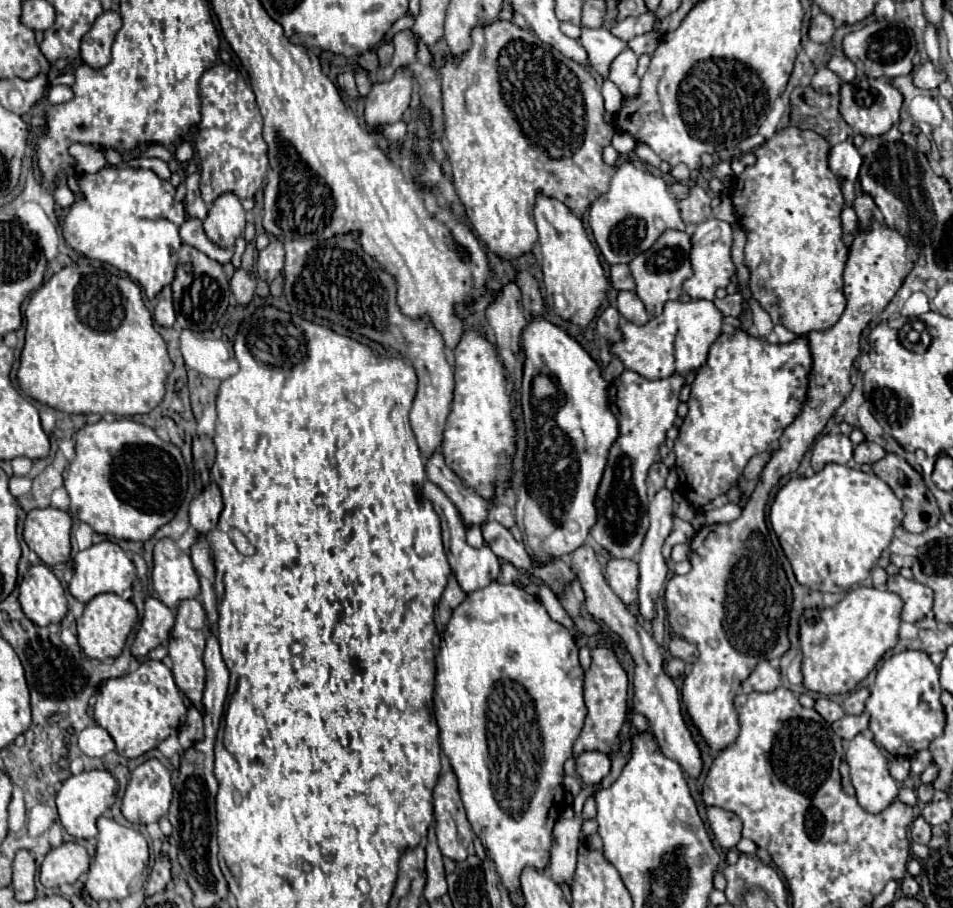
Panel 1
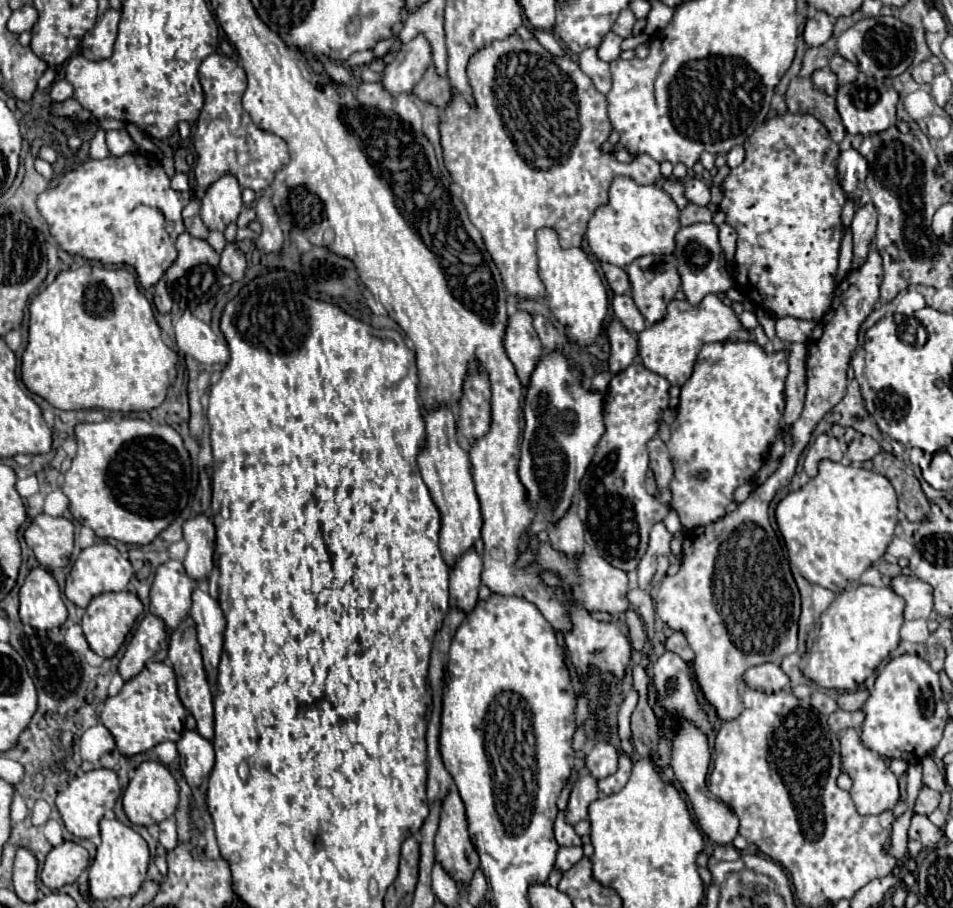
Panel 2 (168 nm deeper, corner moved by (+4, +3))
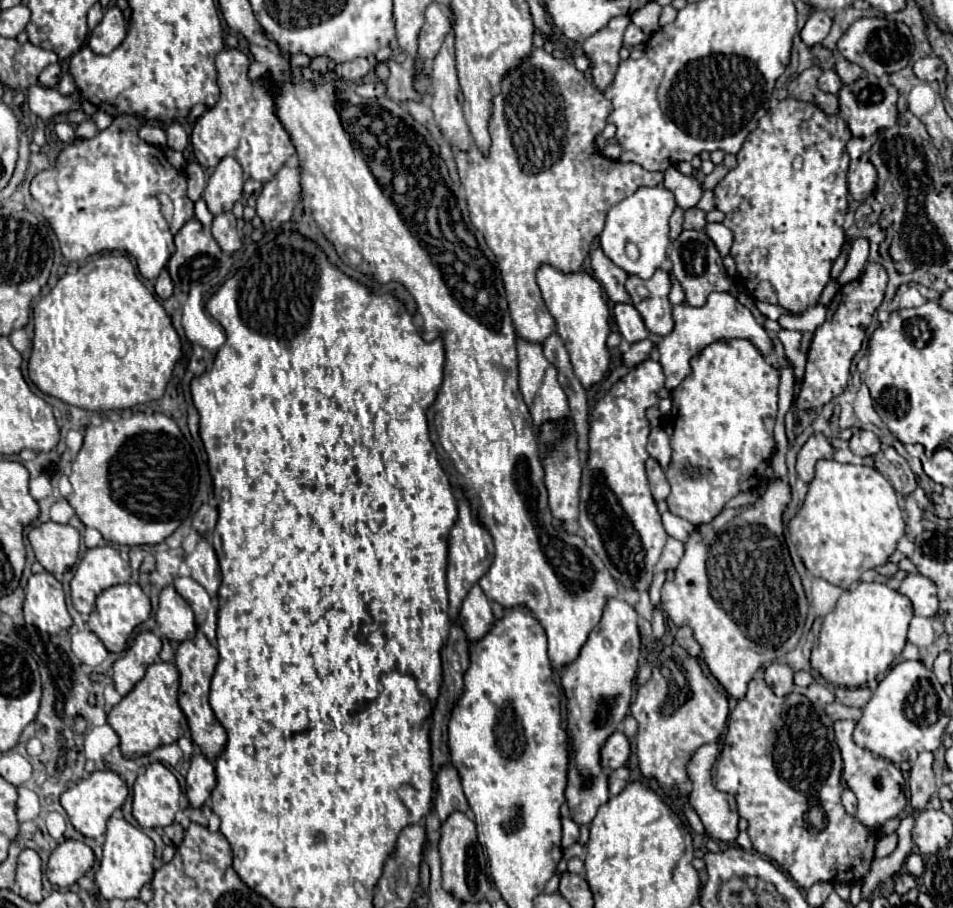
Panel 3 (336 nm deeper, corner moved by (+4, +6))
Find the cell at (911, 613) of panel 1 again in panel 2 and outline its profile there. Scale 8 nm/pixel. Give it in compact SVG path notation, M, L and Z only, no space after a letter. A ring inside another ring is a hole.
M897 576L891 588L905 600L905 620L927 618L933 612L933 588L915 576Z

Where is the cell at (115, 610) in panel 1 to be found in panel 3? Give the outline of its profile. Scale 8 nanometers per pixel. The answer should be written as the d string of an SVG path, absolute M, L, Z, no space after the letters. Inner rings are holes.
M125 583L125 585L113 585L109 589L105 589L99 597L97 597L97 607L95 611L89 615L89 629L105 643L105 647L111 653L121 653L127 647L127 639L131 637L133 629L141 623L145 623L151 615L151 601L149 597L143 593L143 589L135 583Z

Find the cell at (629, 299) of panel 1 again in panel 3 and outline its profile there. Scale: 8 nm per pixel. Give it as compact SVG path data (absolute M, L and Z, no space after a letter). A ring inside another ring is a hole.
M615 305L615 319L619 325L619 333L629 345L649 337L649 331L633 305Z

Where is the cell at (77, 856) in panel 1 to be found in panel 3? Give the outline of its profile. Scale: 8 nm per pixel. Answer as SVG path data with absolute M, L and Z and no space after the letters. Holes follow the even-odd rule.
M67 839L57 845L47 863L47 879L57 887L71 887L95 863L93 849L81 841Z

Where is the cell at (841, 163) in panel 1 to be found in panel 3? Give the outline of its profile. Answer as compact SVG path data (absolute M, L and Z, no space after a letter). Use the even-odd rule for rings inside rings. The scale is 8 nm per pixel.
M855 161L851 163L849 171L849 193L857 201L865 201L877 185L877 171L867 161Z

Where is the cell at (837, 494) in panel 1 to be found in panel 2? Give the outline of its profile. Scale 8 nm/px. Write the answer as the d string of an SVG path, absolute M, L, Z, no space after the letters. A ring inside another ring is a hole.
M821 460L819 474L799 490L789 492L777 504L775 520L785 538L790 566L795 566L799 574L811 584L839 590L841 586L837 582L857 580L873 562L885 554L885 548L891 542L897 526L897 494L891 482L873 470Z

